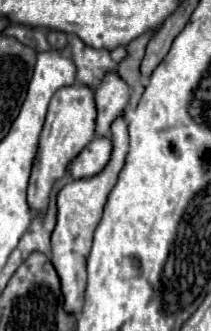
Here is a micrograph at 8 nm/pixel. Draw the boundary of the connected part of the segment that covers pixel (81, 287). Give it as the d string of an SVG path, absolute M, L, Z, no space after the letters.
M118 117L112 125L112 157L104 171L90 179L78 179L68 185L64 185L58 193L58 223L52 233L52 265L56 267L60 275L60 285L64 291L64 311L72 315L80 315L82 303L84 303L84 291L86 291L86 259L92 247L94 229L102 219L104 203L108 199L108 193L116 185L118 173L122 171L126 163L128 153L128 125L124 117Z

